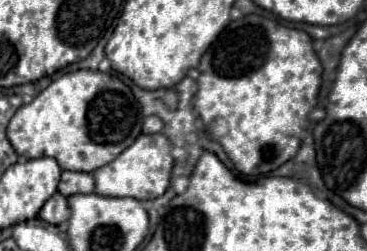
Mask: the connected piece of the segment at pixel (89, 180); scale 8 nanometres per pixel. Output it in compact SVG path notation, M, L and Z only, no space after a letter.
M62 171L62 179L58 191L66 197L76 193L94 193L94 177L90 173L76 173L76 171Z

